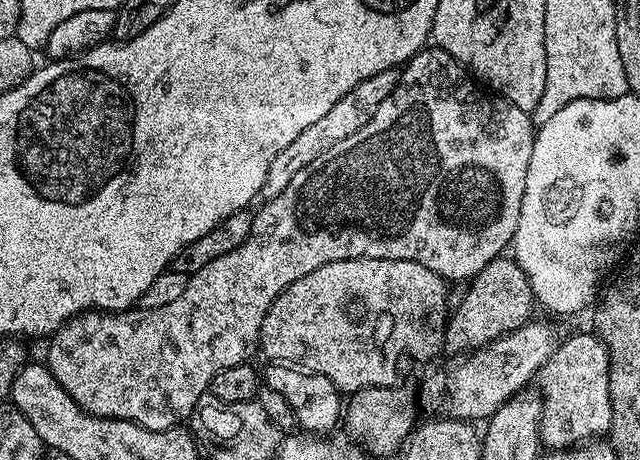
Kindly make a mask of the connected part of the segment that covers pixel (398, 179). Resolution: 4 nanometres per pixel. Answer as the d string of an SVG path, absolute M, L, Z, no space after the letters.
M433 44L427 45L410 59L405 69L401 71L398 85L394 87L394 91L388 96L388 100L384 100L384 104L380 104L380 108L376 108L372 120L368 124L364 124L364 128L360 128L360 132L352 132L352 136L348 136L348 140L340 140L340 144L332 144L332 148L328 148L328 152L316 156L316 160L312 160L312 164L308 164L308 168L296 172L296 176L292 176L292 180L288 180L288 188L284 188L284 192L280 192L280 196L276 196L275 198L271 198L261 203L263 206L260 207L259 210L256 210L254 214L254 227L252 228L252 232L248 236L248 240L244 240L244 244L240 244L240 248L232 248L232 252L224 252L224 256L216 256L216 260L212 260L212 264L204 264L204 268L200 268L195 274L189 275L187 282L190 283L187 284L186 291L184 291L183 294L176 295L171 302L166 302L163 306L154 306L151 310L131 308L129 310L119 310L117 312L87 312L85 314L74 315L74 317L69 318L49 339L50 351L47 352L46 358L44 357L45 365L49 366L52 376L62 385L64 392L68 392L68 396L72 396L72 400L79 402L89 414L95 414L101 418L128 420L129 422L140 424L149 430L167 430L173 426L182 426L183 423L189 419L190 413L194 411L198 401L208 393L212 380L217 374L224 372L224 368L232 368L232 364L250 362L251 359L253 359L253 354L255 353L257 355L259 353L260 347L258 345L258 337L260 336L260 330L264 324L264 316L268 312L268 308L272 308L276 296L280 296L280 292L284 292L284 288L288 288L288 284L300 280L300 276L308 276L308 272L316 272L316 268L324 268L324 264L328 264L329 262L335 262L336 260L352 260L353 258L416 260L416 264L424 264L424 268L432 268L432 272L436 272L440 277L449 280L451 283L462 281L462 283L465 283L467 280L473 278L474 275L481 272L492 259L499 257L499 255L505 251L502 250L505 246L507 249L514 241L516 224L520 220L520 208L524 200L524 184L528 176L528 160L532 160L532 144L534 143L535 133L535 123L532 121L531 115L527 113L527 111L516 108L507 98L499 98L493 93L487 92L473 77L471 77L466 67L461 66L461 64L448 52L444 52Z

